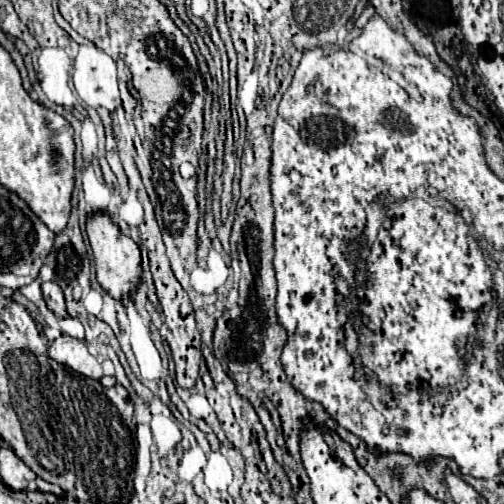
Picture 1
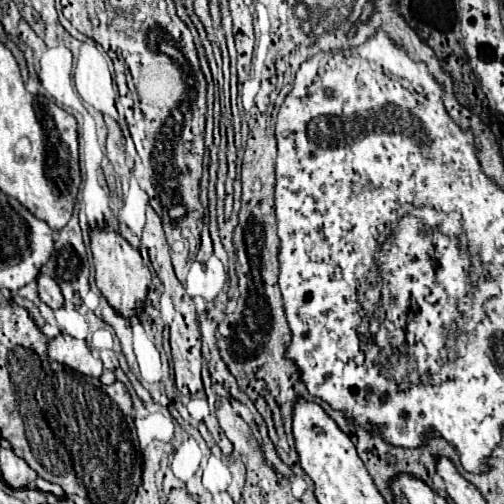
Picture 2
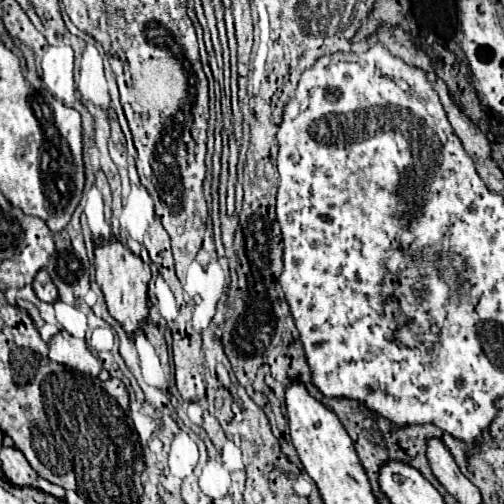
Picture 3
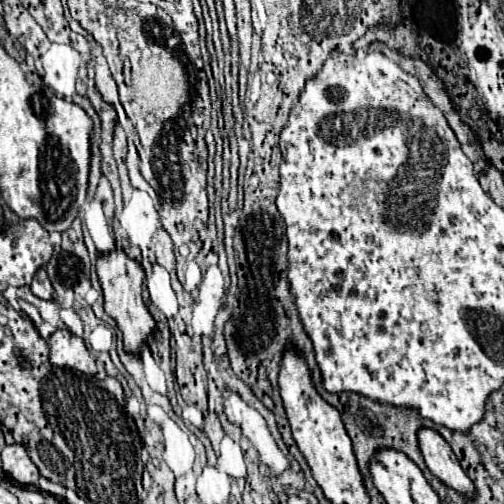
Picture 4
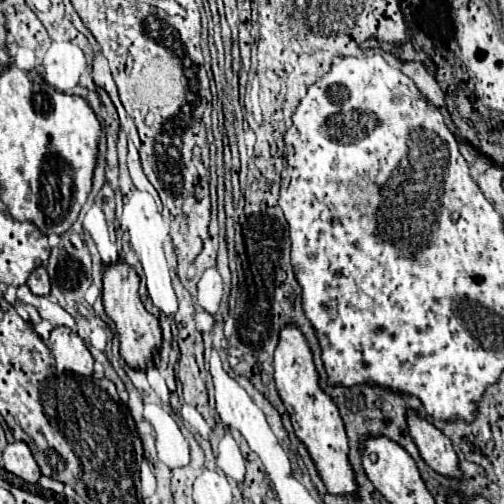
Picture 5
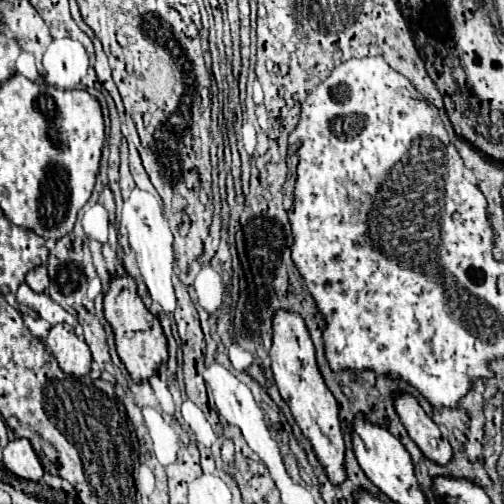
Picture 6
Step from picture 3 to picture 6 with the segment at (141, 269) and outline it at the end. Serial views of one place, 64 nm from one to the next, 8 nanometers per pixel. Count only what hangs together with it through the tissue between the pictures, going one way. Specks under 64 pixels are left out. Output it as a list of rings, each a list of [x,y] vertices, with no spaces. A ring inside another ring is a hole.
[[[128,274],[114,276],[110,280],[110,288],[104,296],[104,316],[112,326],[116,352],[124,362],[130,378],[134,382],[144,382],[150,376],[158,374],[158,370],[168,360],[168,342],[158,318],[152,316],[148,308],[142,304],[140,296],[136,294],[136,282]]]

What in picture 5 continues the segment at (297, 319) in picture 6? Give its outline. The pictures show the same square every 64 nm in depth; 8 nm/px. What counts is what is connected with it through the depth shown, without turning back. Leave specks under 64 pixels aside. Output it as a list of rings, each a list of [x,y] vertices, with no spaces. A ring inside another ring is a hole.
[[[292,322],[280,328],[280,340],[274,350],[274,380],[276,380],[278,394],[290,414],[294,432],[308,448],[328,492],[340,494],[340,496],[354,494],[356,480],[354,480],[352,466],[348,462],[348,438],[344,432],[340,412],[334,400],[320,388],[318,372],[312,360],[312,350],[308,348],[308,342],[304,340],[304,334],[300,332],[300,328],[296,328],[296,324]]]

